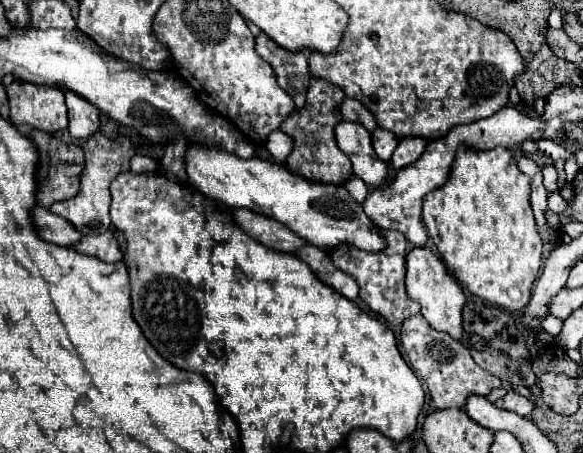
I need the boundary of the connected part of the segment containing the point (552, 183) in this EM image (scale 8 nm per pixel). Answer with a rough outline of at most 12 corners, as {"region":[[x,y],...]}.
{"region":[[553,166],[543,168],[545,188],[557,192],[557,172]]}

